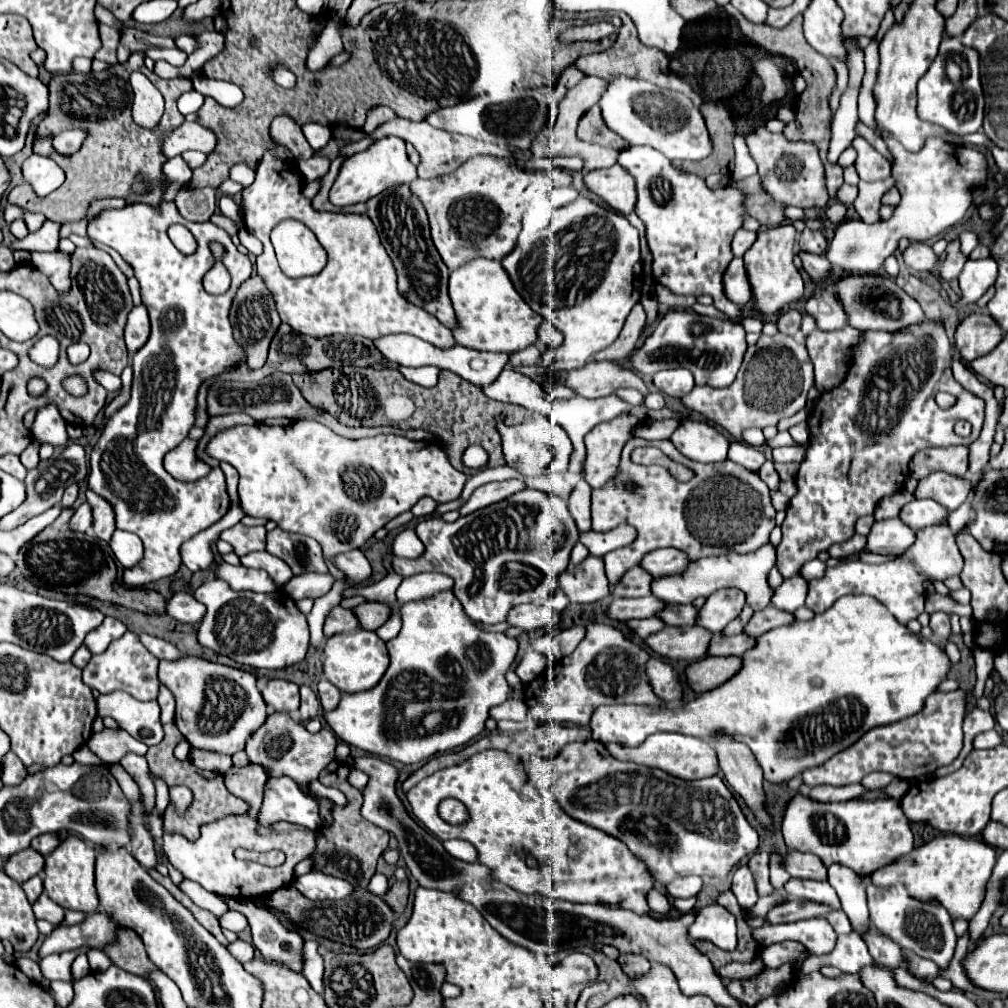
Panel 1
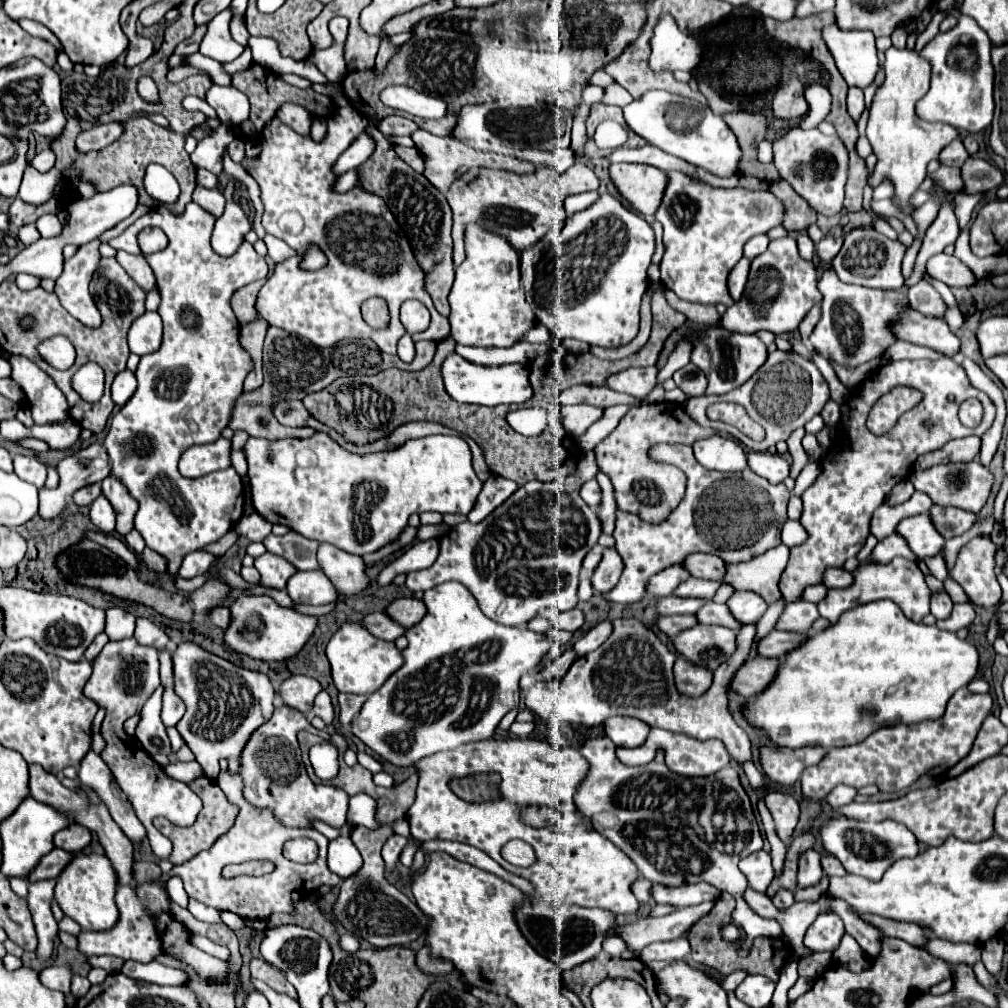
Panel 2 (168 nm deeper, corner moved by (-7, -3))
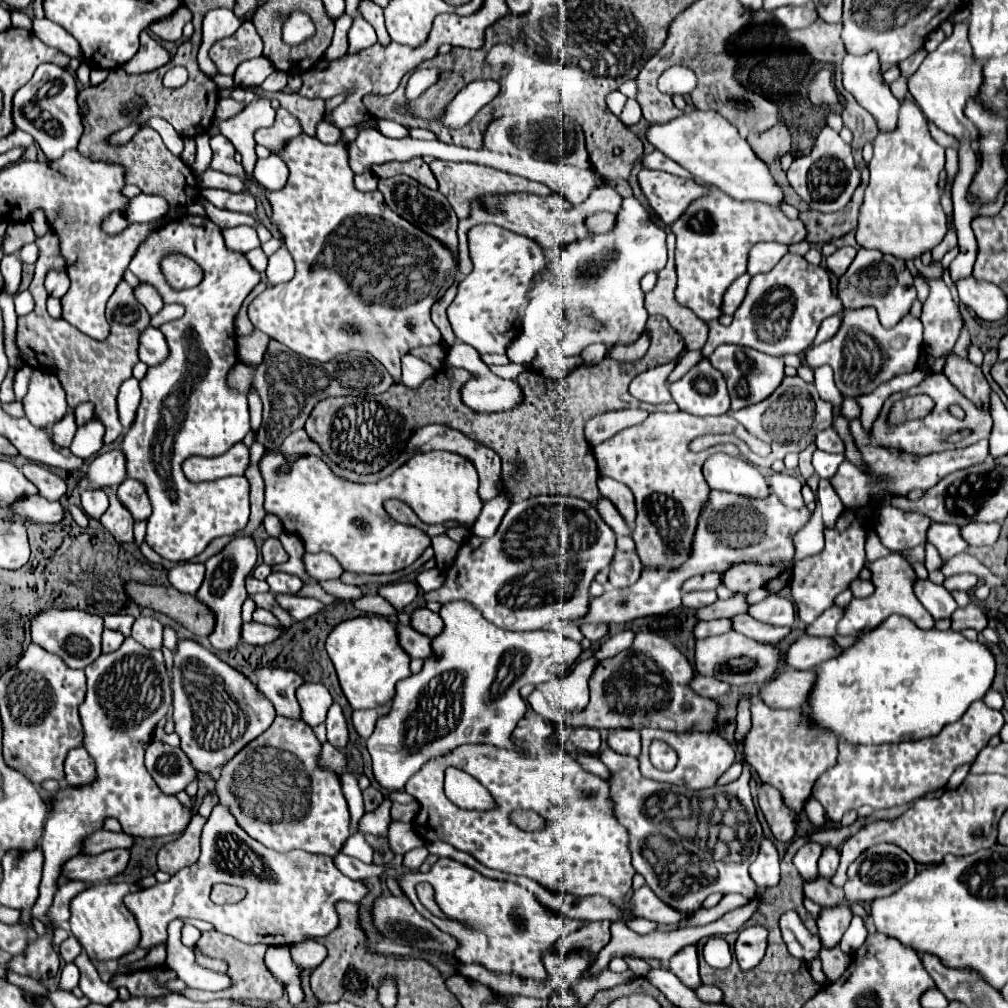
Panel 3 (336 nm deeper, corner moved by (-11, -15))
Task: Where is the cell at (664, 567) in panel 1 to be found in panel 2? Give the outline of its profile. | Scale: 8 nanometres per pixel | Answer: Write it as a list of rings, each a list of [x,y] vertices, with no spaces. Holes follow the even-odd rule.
[[[690,554],[684,558],[682,566],[696,578],[720,580],[724,576],[724,562],[714,554]]]

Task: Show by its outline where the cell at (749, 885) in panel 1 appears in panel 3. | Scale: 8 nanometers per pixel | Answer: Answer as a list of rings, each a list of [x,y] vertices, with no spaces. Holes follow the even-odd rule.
[[[764,838],[760,844],[760,854],[754,860],[754,864],[750,866],[750,876],[756,882],[758,888],[766,888],[766,886],[776,886],[780,880],[780,854],[776,850],[776,844],[772,838]]]

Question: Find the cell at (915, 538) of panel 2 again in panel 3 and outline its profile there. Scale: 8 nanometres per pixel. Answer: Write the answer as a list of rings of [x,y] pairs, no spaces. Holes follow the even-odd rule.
[[[932,524],[928,530],[928,542],[932,542],[944,560],[966,552],[968,542],[960,536],[960,528],[956,524]]]

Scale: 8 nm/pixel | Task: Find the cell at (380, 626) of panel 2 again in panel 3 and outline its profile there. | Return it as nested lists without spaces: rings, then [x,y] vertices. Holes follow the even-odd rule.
[[[400,626],[398,628],[398,636],[400,636],[400,644],[402,648],[412,656],[412,658],[420,658],[420,660],[428,660],[428,658],[436,658],[434,650],[432,650],[432,640],[420,632],[416,632],[412,626]]]

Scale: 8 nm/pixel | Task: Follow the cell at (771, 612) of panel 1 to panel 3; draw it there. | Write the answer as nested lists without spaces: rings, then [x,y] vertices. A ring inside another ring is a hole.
[[[832,606],[828,608],[814,624],[808,626],[808,634],[812,636],[836,636],[836,624],[842,620],[844,608]]]

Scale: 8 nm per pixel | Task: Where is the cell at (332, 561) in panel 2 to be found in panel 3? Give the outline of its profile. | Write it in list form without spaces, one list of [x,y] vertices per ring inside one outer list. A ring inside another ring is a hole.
[[[304,552],[302,562],[306,568],[306,574],[312,578],[328,580],[328,578],[340,578],[340,574],[342,574],[342,566],[334,560],[334,556],[326,554],[326,552],[322,552],[322,554]]]

